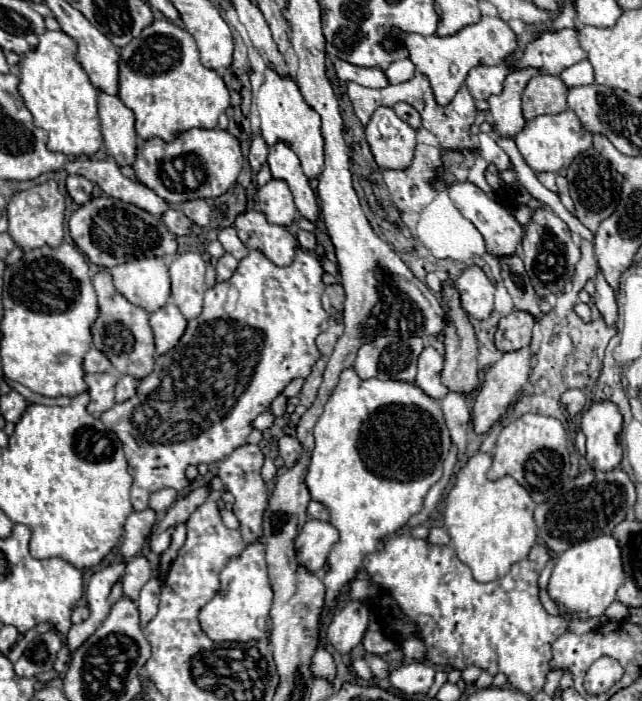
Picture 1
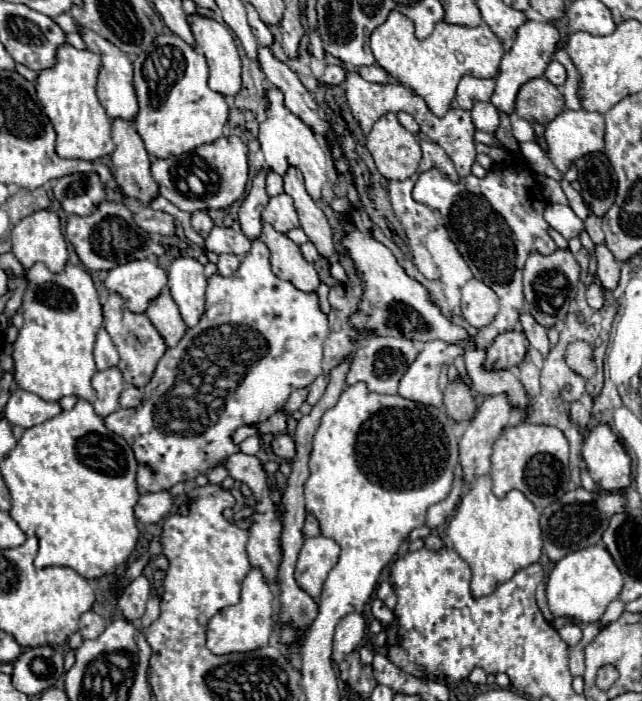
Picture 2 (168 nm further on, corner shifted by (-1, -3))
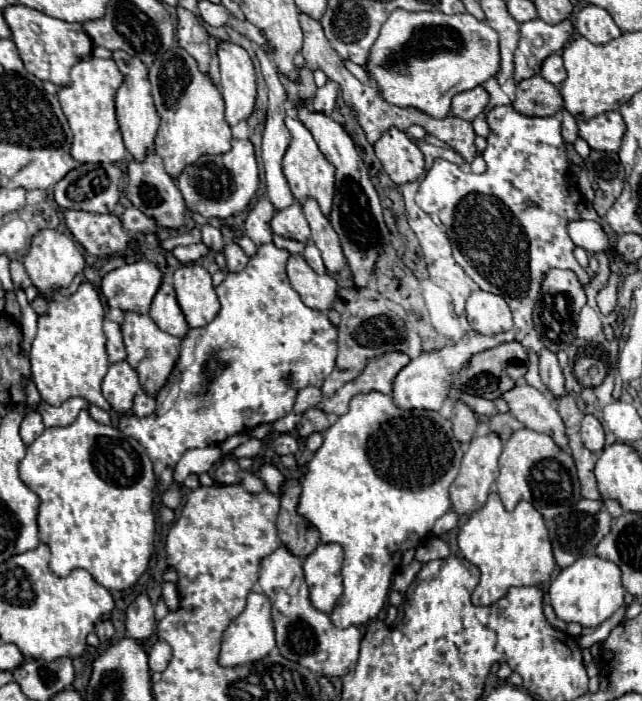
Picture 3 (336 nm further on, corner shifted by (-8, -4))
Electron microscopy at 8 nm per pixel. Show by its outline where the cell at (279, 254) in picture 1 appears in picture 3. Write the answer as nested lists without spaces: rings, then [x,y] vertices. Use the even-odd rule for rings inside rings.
[[[301,254],[289,256],[287,278],[309,308],[319,312],[327,312],[333,308],[335,294],[337,294],[335,278],[327,272],[317,274],[315,270],[311,270],[311,266],[307,266]]]

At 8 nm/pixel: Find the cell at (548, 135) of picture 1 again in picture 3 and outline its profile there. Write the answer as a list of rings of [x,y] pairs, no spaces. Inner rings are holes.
[[[605,112],[587,122],[579,122],[579,136],[589,144],[591,150],[617,152],[625,132],[625,122],[619,112]]]

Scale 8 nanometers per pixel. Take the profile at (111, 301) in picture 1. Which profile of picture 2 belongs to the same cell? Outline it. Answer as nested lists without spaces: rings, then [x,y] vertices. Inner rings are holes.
[[[116,293],[108,295],[106,299],[106,305],[104,305],[104,327],[106,331],[110,333],[114,345],[118,347],[118,355],[120,355],[120,371],[124,373],[124,381],[128,385],[134,385],[134,387],[144,387],[154,369],[156,369],[156,363],[160,361],[160,357],[166,353],[166,341],[162,339],[162,335],[154,329],[154,325],[150,323],[150,319],[146,315],[138,315],[138,313],[132,313],[126,309],[124,305],[124,299]]]

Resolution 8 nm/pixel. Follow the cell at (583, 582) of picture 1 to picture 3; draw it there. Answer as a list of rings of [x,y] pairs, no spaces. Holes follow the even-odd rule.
[[[583,556],[575,560],[575,564],[559,572],[549,588],[549,598],[555,614],[565,622],[579,622],[585,628],[595,628],[607,620],[619,606],[623,606],[623,596],[625,590],[621,584],[619,566],[599,556]]]

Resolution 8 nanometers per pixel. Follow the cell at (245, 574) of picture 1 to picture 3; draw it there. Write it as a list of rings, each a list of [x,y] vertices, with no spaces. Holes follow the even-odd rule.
[[[251,592],[247,596],[245,610],[227,626],[221,638],[221,666],[241,666],[247,662],[255,662],[265,658],[275,648],[275,632],[273,632],[273,618],[271,618],[271,600],[263,592]]]

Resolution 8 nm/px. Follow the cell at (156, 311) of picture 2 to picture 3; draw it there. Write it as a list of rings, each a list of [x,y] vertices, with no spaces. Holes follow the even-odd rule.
[[[163,282],[161,288],[157,290],[153,304],[151,304],[151,310],[149,310],[149,316],[153,318],[153,322],[163,332],[167,332],[171,336],[185,338],[187,332],[189,332],[187,320],[185,320],[181,308],[177,304],[177,298],[175,298],[175,290],[167,282]]]

